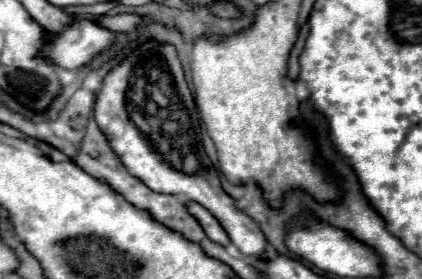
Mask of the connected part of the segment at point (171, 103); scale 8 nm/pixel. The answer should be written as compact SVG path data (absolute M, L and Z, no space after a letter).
M154 42L140 44L120 66L112 68L112 72L106 76L102 90L96 100L96 124L104 132L104 136L110 140L110 148L118 152L118 158L122 164L126 164L126 170L132 176L138 176L148 188L154 188L154 192L170 192L170 194L184 194L190 200L202 204L226 230L230 236L230 242L246 256L254 260L266 258L266 238L258 224L236 208L234 200L222 190L220 178L216 174L216 168L212 166L210 158L204 152L202 146L202 134L200 134L200 122L194 106L192 92L184 80L184 72L180 66L180 60L176 56L176 50L172 46L162 46Z

